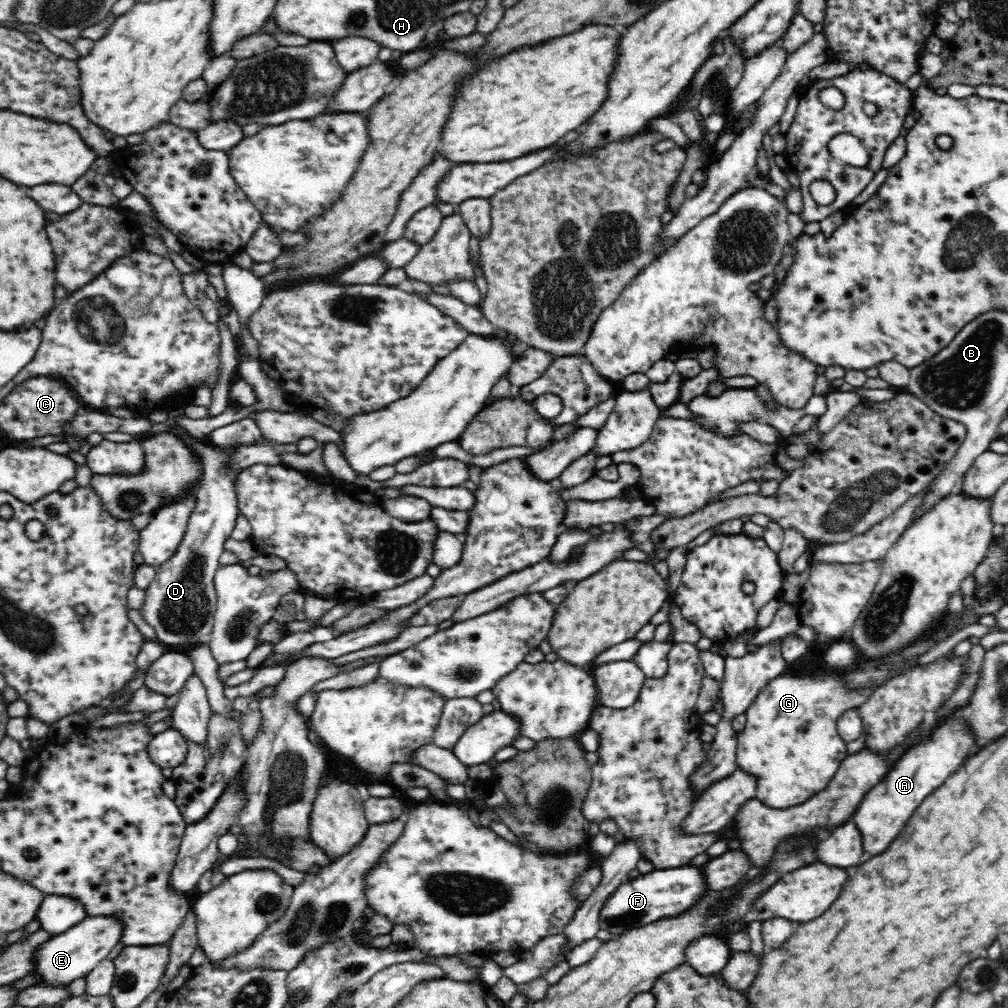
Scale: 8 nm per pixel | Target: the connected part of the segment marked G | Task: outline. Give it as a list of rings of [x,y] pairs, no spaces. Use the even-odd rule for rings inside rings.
[[[781,675],[780,677],[770,680],[768,685],[763,687],[763,690],[756,696],[755,702],[750,704],[746,709],[745,715],[747,718],[746,728],[744,732],[737,734],[737,763],[740,769],[744,772],[749,772],[754,776],[757,776],[757,789],[755,799],[760,800],[764,806],[774,809],[788,809],[796,808],[796,806],[802,806],[802,804],[812,800],[818,792],[822,792],[830,781],[834,778],[834,775],[837,773],[838,767],[844,758],[847,757],[847,748],[850,744],[846,744],[844,740],[836,732],[837,722],[844,714],[845,710],[851,708],[857,708],[862,705],[867,697],[872,694],[873,690],[864,690],[864,692],[849,692],[847,687],[839,680],[838,676],[832,678],[824,678],[824,680],[817,680],[817,678],[812,678],[812,676],[785,676]]]

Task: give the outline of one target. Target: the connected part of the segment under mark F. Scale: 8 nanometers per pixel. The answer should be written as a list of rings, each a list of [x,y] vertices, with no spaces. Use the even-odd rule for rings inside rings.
[[[688,864],[676,868],[656,870],[641,874],[621,884],[610,898],[606,899],[600,911],[600,928],[608,930],[615,937],[630,929],[646,926],[651,922],[674,918],[690,910],[710,890],[703,866]]]

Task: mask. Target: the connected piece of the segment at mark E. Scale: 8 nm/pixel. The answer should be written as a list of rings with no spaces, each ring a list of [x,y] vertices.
[[[86,917],[82,922],[53,936],[34,950],[34,968],[28,975],[36,977],[34,985],[48,987],[68,986],[78,978],[84,978],[96,965],[106,959],[112,948],[121,940],[122,925],[116,917]]]

